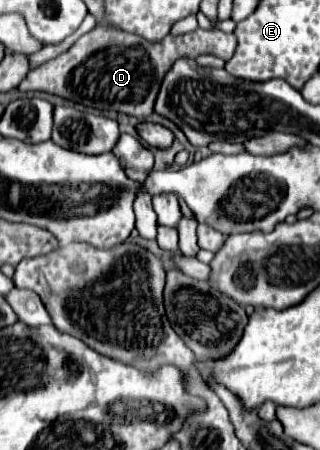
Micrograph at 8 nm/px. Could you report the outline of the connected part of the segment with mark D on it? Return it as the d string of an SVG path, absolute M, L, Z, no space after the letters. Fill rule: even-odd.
M95 26L89 34L81 36L67 52L33 68L27 74L27 78L19 84L19 90L41 90L73 100L83 106L125 112L143 120L153 112L153 104L161 88L161 82L175 64L175 60L213 54L227 62L235 52L235 46L235 36L225 34L221 30L199 28L181 36L169 34L167 38L163 38L163 42L149 44L145 38L139 38L135 34L131 36L123 30Z

